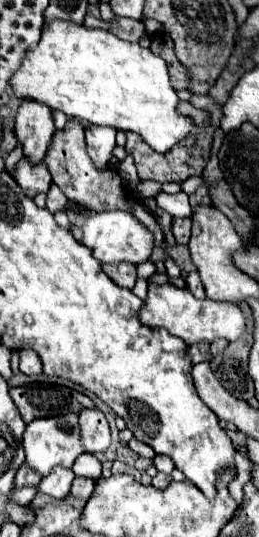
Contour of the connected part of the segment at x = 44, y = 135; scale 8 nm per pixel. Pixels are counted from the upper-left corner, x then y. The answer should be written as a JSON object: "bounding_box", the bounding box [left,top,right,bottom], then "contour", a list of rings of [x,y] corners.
{"bounding_box":[16,99,56,163],"contour":[[[24,99],[16,115],[16,139],[24,147],[24,155],[32,163],[40,163],[56,133],[52,109],[34,99]]]}

